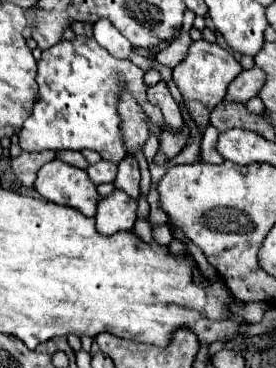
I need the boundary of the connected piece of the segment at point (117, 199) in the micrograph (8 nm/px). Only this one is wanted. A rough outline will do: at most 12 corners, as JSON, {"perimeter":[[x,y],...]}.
{"perimeter":[[113,191],[97,205],[97,231],[131,231],[137,201]]}

